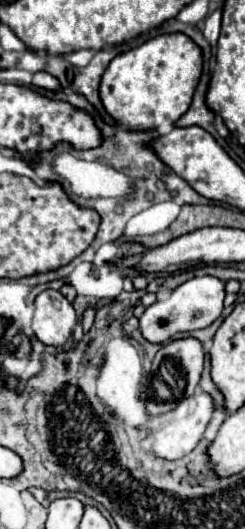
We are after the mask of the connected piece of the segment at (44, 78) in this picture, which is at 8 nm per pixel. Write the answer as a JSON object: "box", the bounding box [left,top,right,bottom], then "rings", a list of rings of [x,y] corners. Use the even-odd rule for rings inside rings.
{"box":[32,71,60,91],"rings":[[[38,71],[34,73],[34,79],[32,79],[32,85],[38,85],[42,89],[48,89],[48,91],[54,91],[54,89],[60,89],[60,83],[56,77],[52,77],[50,73],[46,71]]]}

